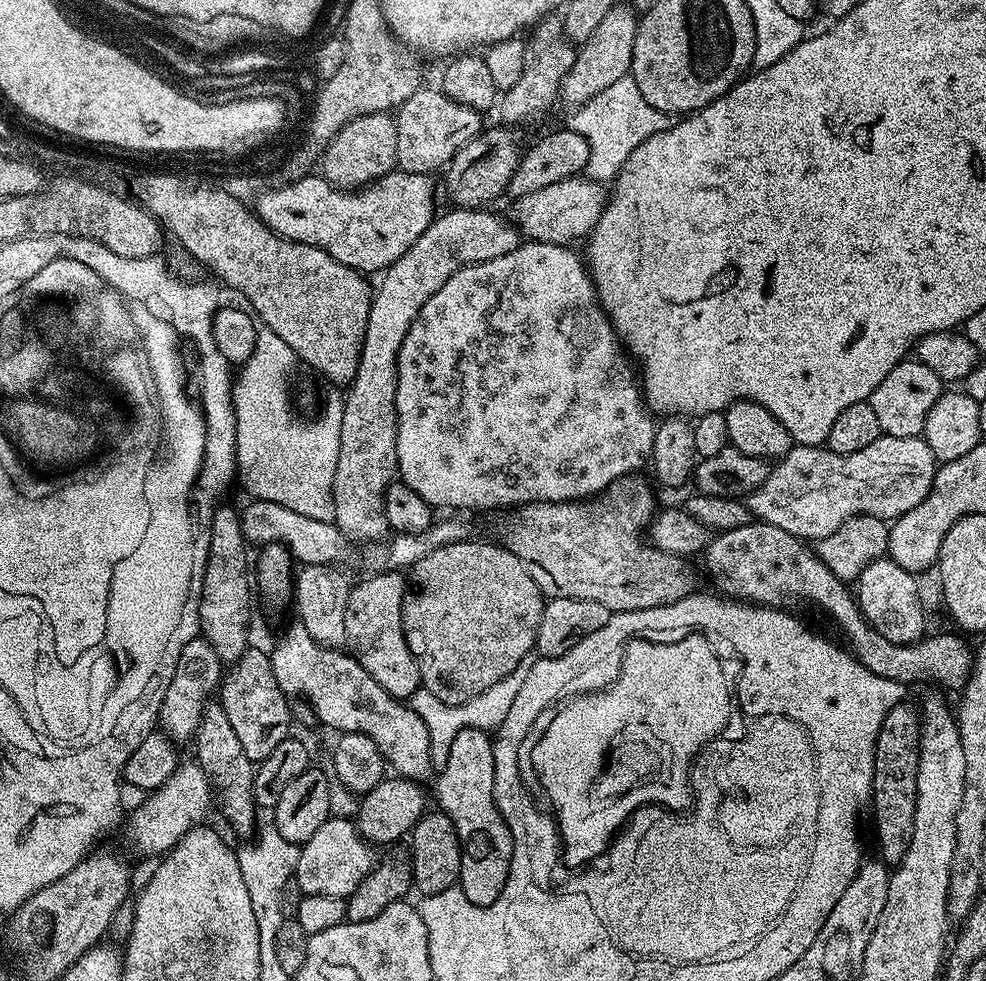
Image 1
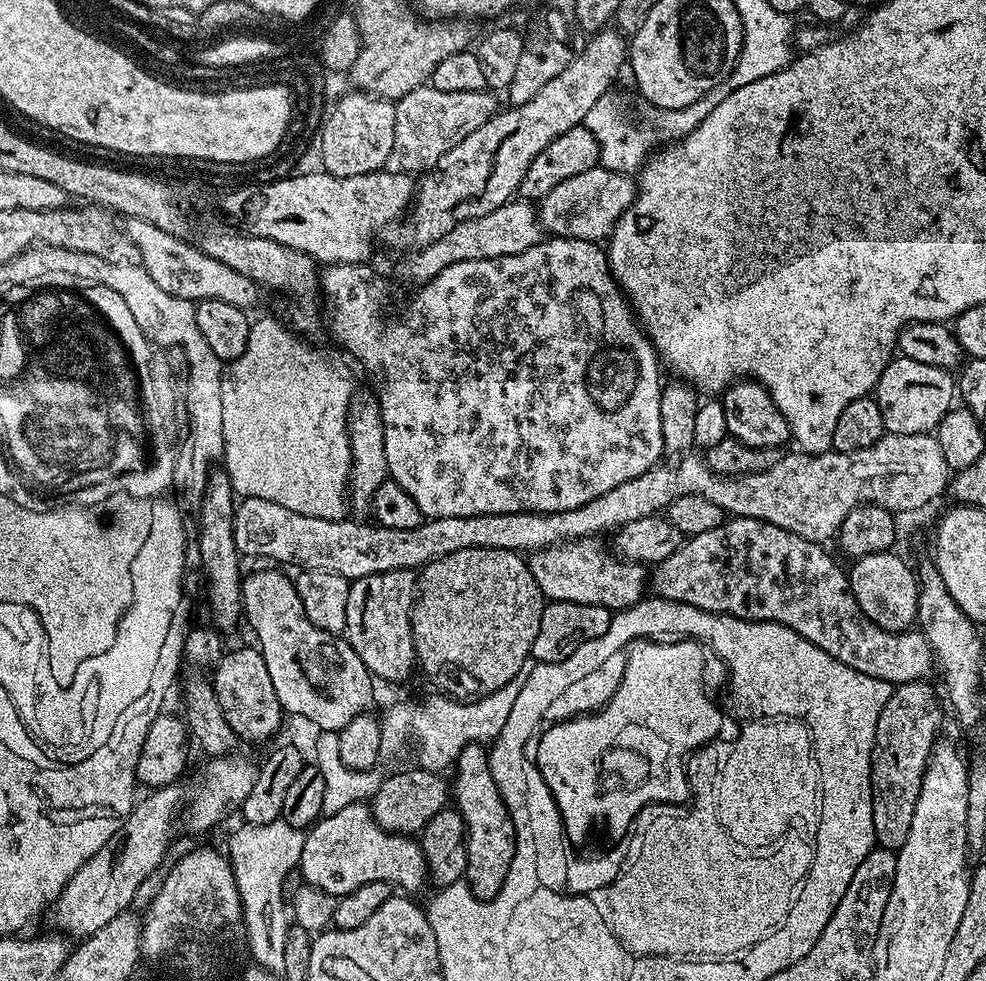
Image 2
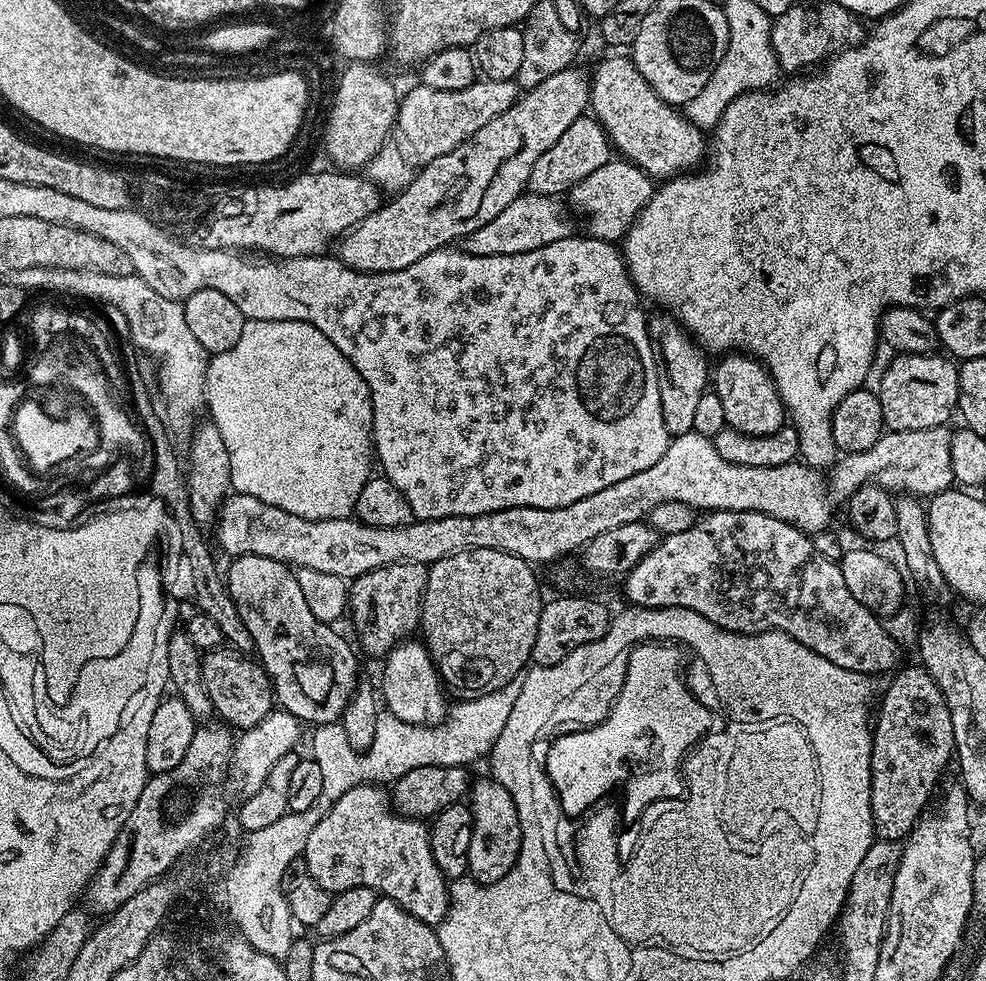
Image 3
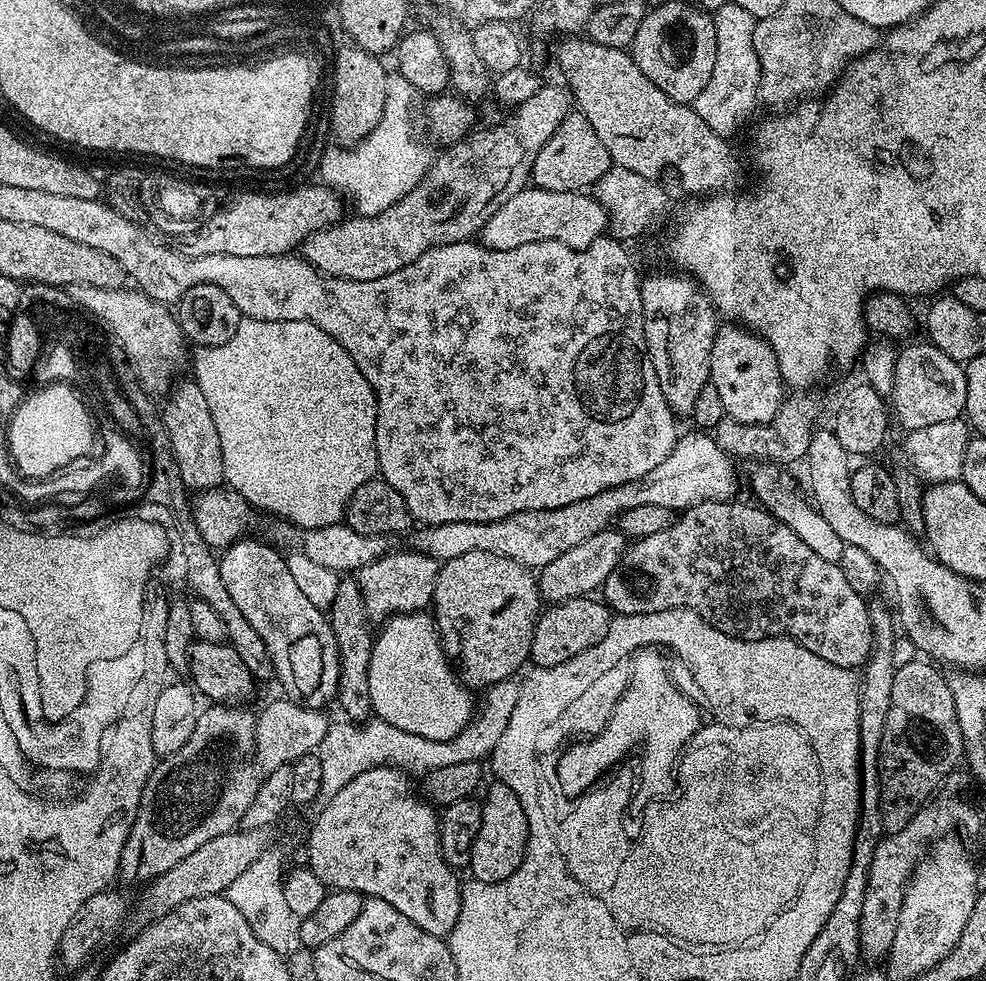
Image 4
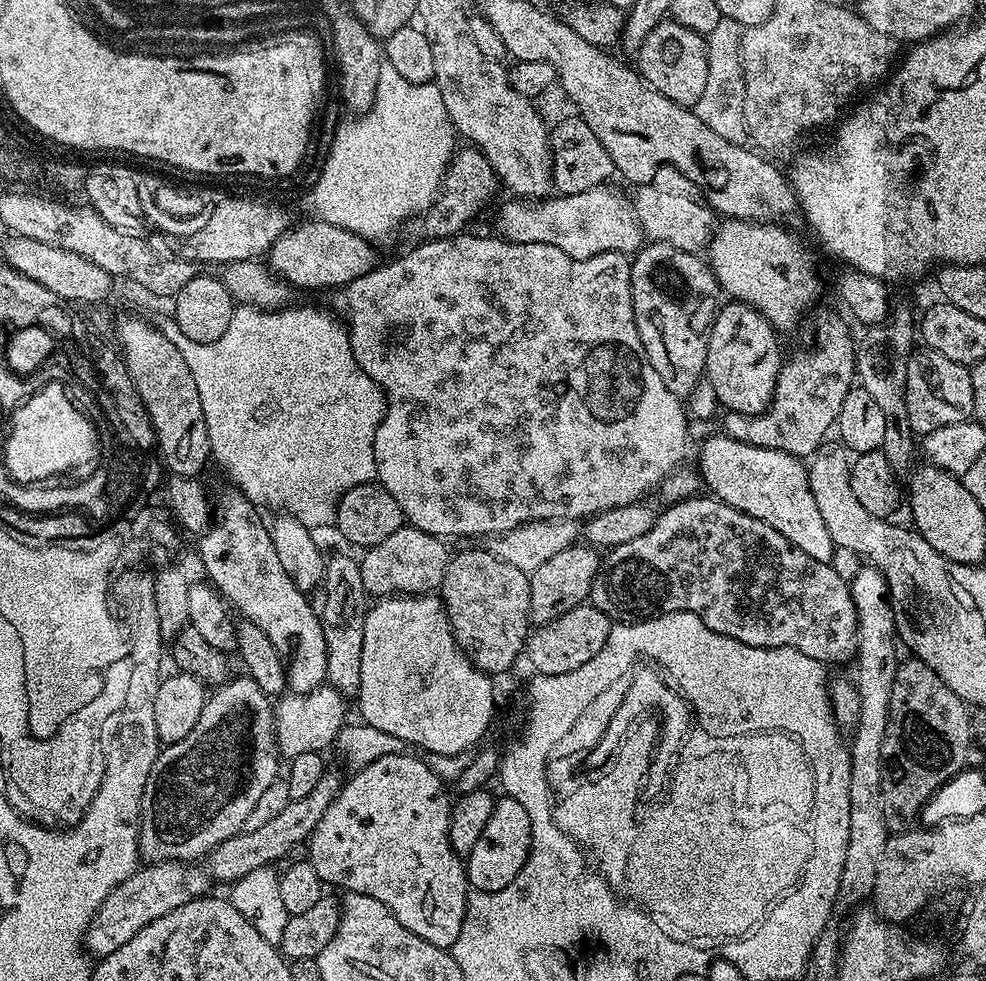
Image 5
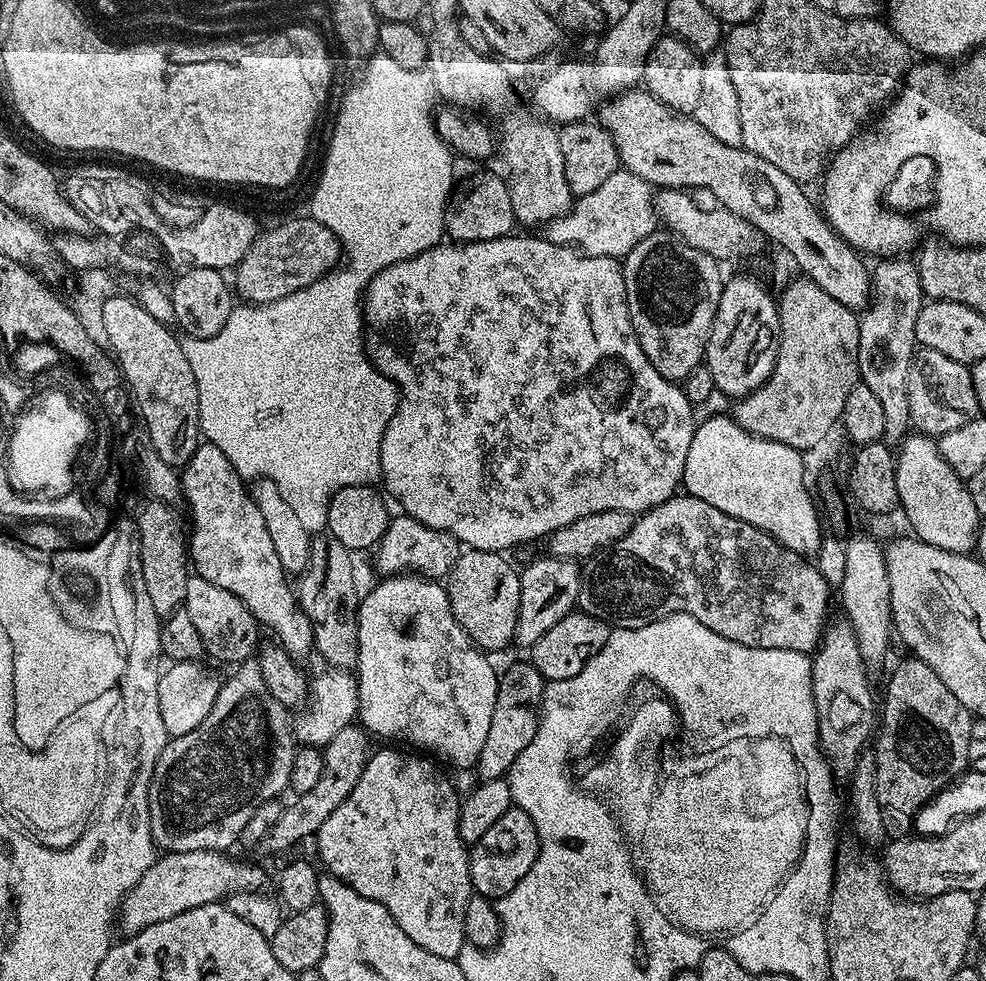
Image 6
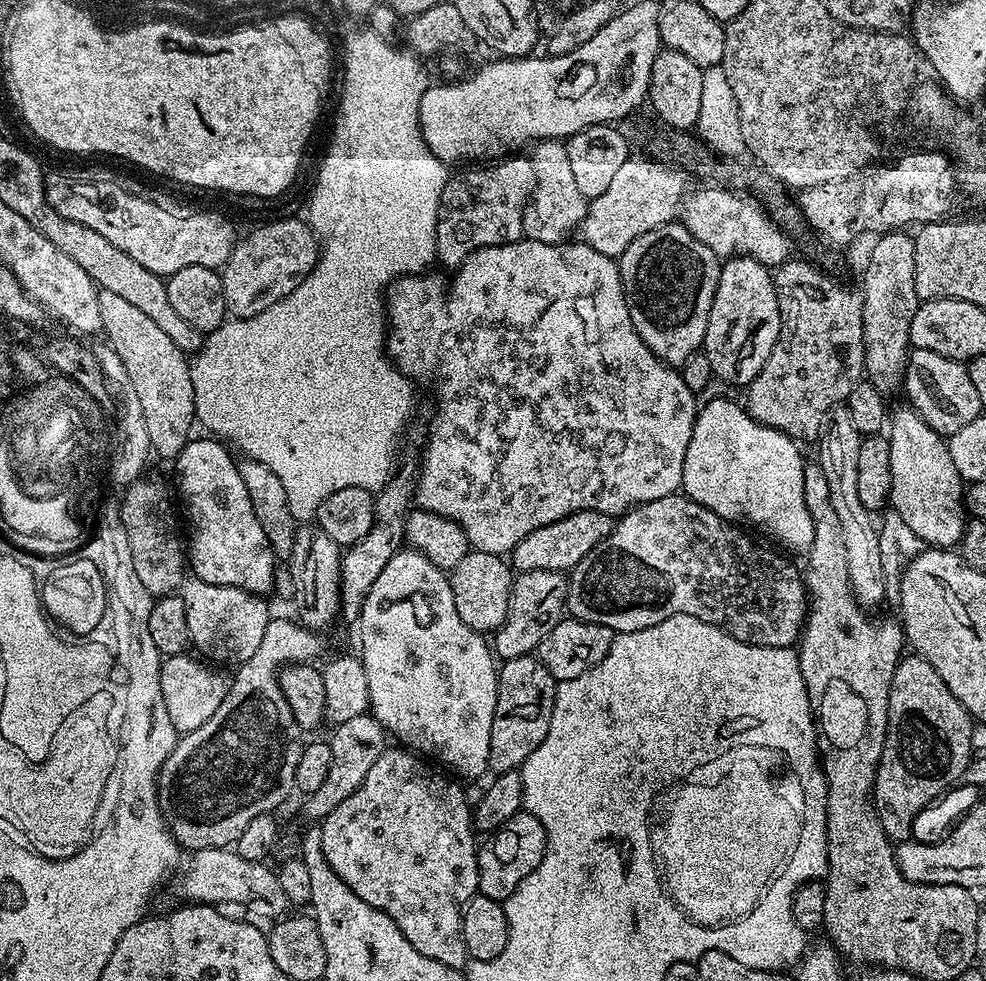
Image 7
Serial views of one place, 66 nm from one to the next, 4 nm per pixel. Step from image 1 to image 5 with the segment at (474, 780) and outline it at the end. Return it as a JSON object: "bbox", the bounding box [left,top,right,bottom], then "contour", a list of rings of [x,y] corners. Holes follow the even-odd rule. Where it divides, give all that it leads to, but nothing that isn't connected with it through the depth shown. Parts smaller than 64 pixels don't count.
{"bbox":[466,795,531,894],"contour":[[[501,795],[493,803],[490,819],[482,829],[474,850],[470,850],[470,854],[466,857],[469,885],[480,894],[503,893],[510,886],[510,882],[518,878],[518,870],[526,866],[531,845],[530,814],[526,814],[526,809],[518,802],[514,802],[514,798]]]}

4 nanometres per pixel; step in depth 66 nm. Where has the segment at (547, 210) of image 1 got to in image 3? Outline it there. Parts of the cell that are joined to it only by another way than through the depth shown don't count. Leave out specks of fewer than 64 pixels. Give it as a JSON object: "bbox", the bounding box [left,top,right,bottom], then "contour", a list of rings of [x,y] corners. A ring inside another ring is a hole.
{"bbox":[570,158,654,241],"contour":[[[613,158],[606,166],[598,166],[594,174],[582,178],[570,193],[572,204],[588,219],[587,235],[599,240],[623,241],[628,228],[638,218],[638,214],[648,205],[654,191],[653,177],[633,164],[630,160]]]}

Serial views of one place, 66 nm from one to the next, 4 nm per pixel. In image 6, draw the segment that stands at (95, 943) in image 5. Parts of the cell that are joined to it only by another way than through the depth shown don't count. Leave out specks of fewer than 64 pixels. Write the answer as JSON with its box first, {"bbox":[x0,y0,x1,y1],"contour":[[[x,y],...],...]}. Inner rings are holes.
{"bbox":[118,850,264,936],"contour":[[[186,850],[164,852],[136,885],[124,896],[118,913],[118,928],[124,936],[133,936],[154,922],[166,922],[174,914],[194,910],[198,906],[221,903],[239,892],[257,892],[264,888],[264,872],[256,864],[231,860],[224,852]]]}

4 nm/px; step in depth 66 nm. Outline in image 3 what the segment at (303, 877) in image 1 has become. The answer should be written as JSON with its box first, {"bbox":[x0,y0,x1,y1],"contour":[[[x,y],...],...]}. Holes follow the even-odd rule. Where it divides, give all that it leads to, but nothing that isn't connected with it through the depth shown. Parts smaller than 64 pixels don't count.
{"bbox":[302,783,449,926],"contour":[[[374,783],[360,784],[347,790],[346,794],[335,802],[326,818],[318,822],[318,826],[311,831],[302,855],[302,863],[308,867],[305,868],[307,875],[327,892],[345,892],[359,884],[375,888],[377,893],[402,906],[422,922],[439,926],[444,921],[444,915],[448,913],[449,881],[442,874],[442,870],[438,870],[438,862],[434,862],[428,830],[429,825],[425,821],[401,816],[383,787]]]}

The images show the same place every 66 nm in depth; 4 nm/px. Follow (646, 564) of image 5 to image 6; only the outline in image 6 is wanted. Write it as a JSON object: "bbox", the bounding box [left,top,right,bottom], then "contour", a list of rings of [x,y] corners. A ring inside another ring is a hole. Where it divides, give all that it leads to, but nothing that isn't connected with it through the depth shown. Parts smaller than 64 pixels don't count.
{"bbox":[578,494,834,654],"contour":[[[677,494],[671,496],[666,502],[654,506],[649,512],[637,515],[630,534],[626,534],[626,538],[614,542],[603,554],[597,555],[591,562],[583,565],[580,573],[578,608],[579,611],[588,612],[604,621],[605,624],[617,628],[646,626],[658,618],[685,612],[698,618],[698,622],[702,622],[702,626],[710,626],[710,630],[714,630],[714,634],[722,634],[722,638],[730,638],[730,642],[738,642],[742,646],[769,648],[770,650],[794,650],[812,654],[817,651],[815,648],[819,646],[820,639],[824,636],[824,623],[828,620],[828,607],[831,604],[834,604],[833,589],[830,587],[828,579],[821,574],[811,559],[799,556],[794,550],[782,546],[770,534],[766,534],[738,518],[730,518],[730,514],[722,514],[722,510],[710,506],[710,502],[702,502],[702,498]]]}

